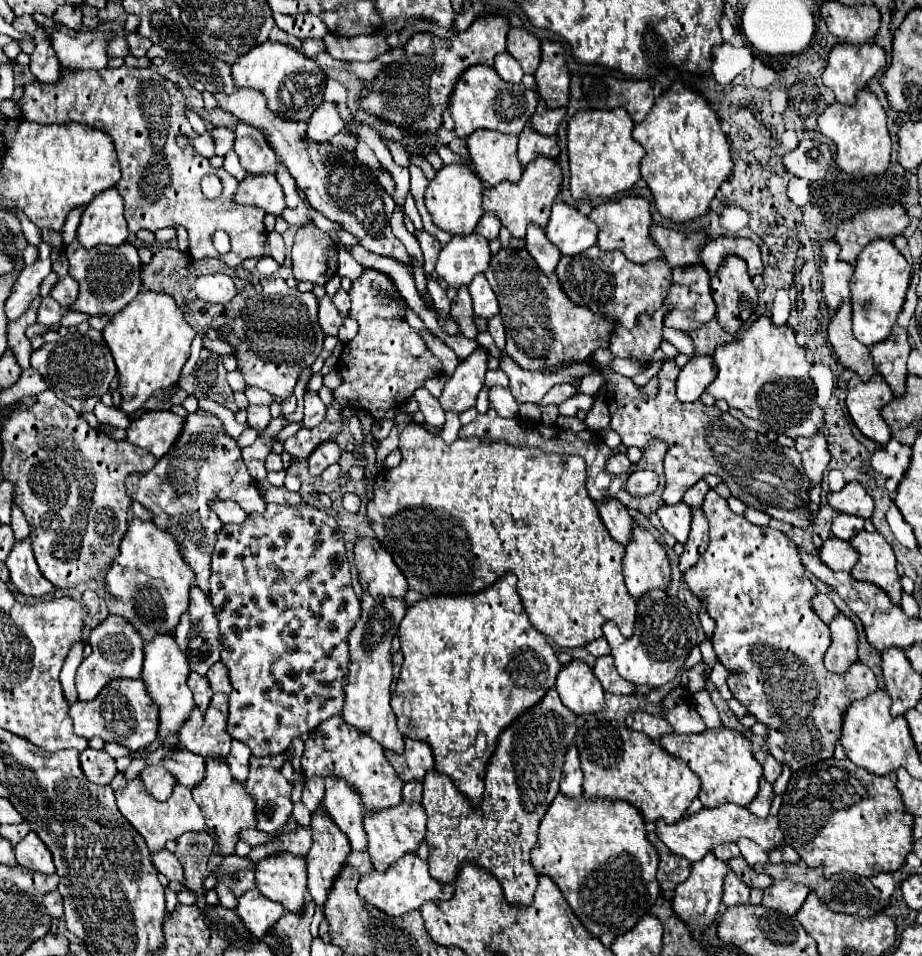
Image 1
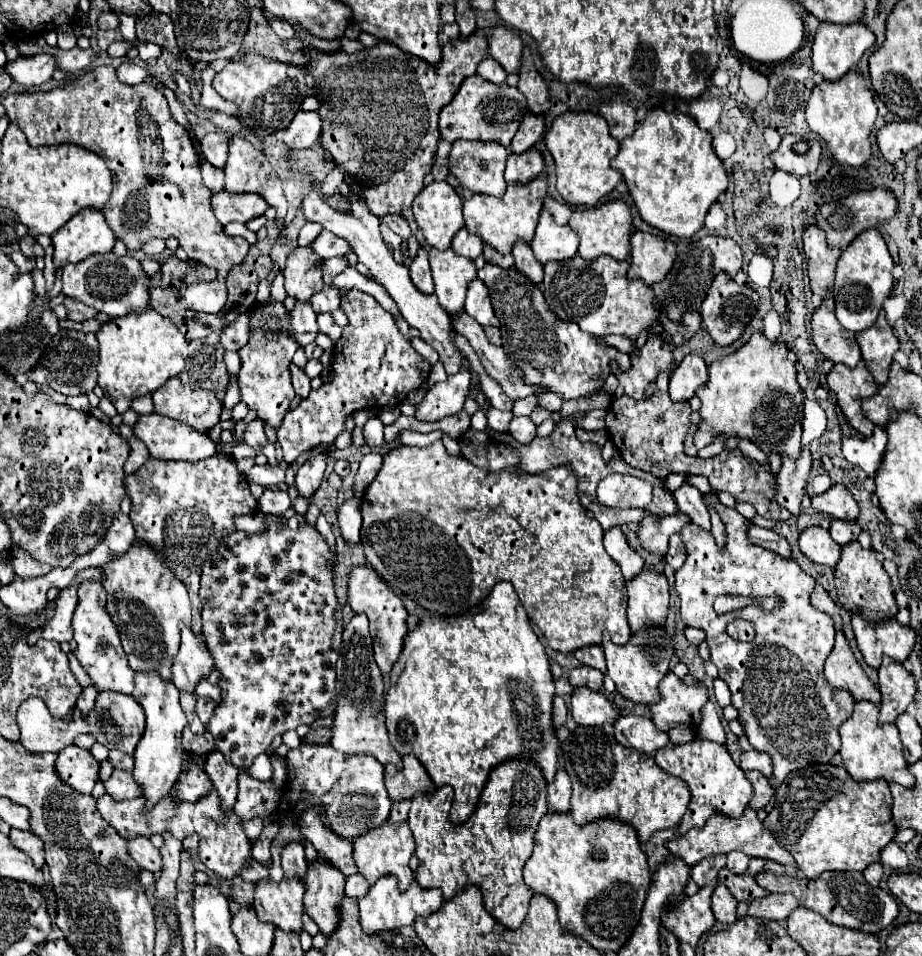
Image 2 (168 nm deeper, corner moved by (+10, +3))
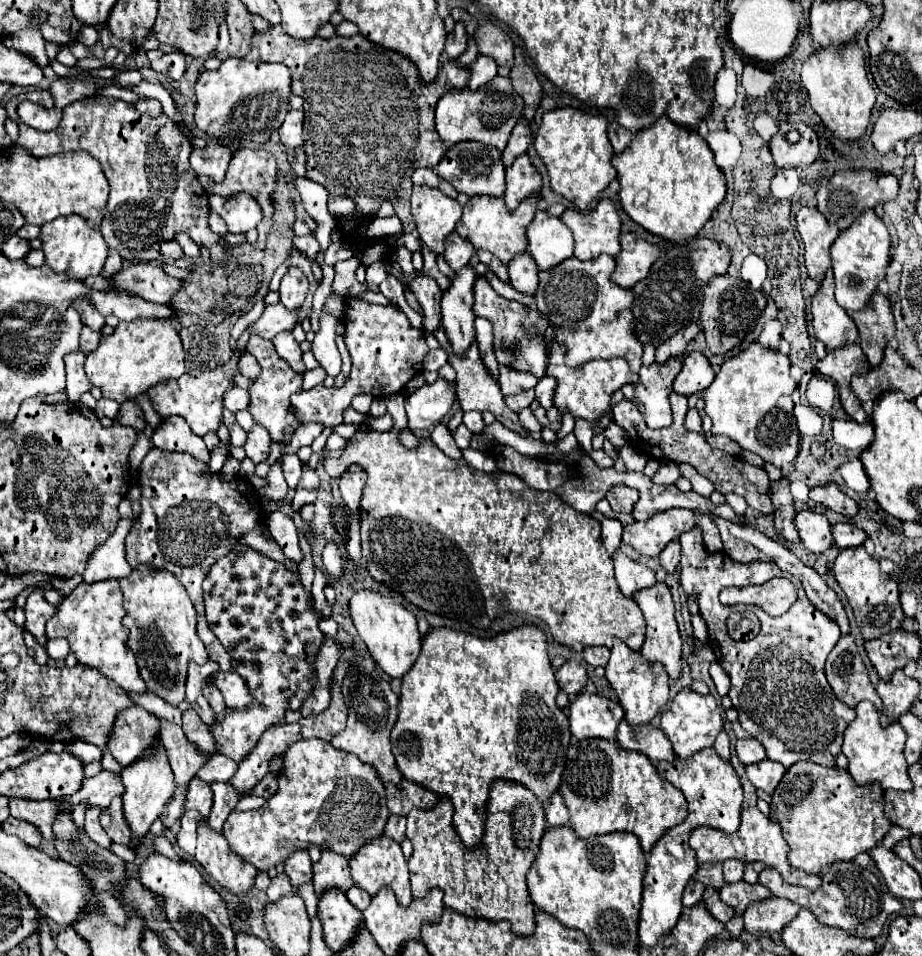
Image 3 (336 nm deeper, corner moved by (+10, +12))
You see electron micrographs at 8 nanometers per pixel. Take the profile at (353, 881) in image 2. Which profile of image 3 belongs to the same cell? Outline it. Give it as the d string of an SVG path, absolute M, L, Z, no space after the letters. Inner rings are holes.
M352 885L348 891L346 891L346 897L348 901L358 909L358 911L364 911L368 905L370 905L370 895L368 893L362 893L362 889L358 889L358 885Z

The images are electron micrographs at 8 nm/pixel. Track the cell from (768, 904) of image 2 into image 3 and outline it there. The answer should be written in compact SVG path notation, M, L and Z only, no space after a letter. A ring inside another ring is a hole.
M768 897L766 901L754 901L750 909L746 909L744 919L746 919L746 931L756 933L756 935L776 935L788 925L796 913L798 905L780 899L780 897Z

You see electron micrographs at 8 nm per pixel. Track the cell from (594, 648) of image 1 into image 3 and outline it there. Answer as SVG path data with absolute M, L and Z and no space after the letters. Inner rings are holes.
M586 647L582 651L582 655L584 655L586 663L590 663L592 667L598 667L598 665L606 667L608 657L610 657L610 649L608 647Z

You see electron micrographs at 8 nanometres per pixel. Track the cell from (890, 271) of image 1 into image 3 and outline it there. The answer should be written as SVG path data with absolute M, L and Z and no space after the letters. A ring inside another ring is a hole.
M864 211L854 225L844 229L838 239L834 241L832 249L832 269L836 279L836 301L846 311L858 311L864 309L878 289L878 283L886 277L886 267L890 265L890 235L882 219L876 217L876 213Z

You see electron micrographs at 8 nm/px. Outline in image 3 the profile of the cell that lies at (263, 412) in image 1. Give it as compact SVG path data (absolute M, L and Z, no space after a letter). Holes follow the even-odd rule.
M254 425L248 431L248 441L246 441L244 449L246 449L246 455L254 463L260 463L268 457L268 453L270 453L270 435L266 433L266 429L262 429L262 425Z

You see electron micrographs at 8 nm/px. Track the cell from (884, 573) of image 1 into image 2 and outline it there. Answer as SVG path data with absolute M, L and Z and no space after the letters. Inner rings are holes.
M850 542L842 546L840 560L834 568L834 586L838 592L838 600L850 614L860 614L870 626L878 622L892 620L898 612L896 600L894 600L894 588L884 572L882 564L876 560L874 550L864 550L858 542Z

